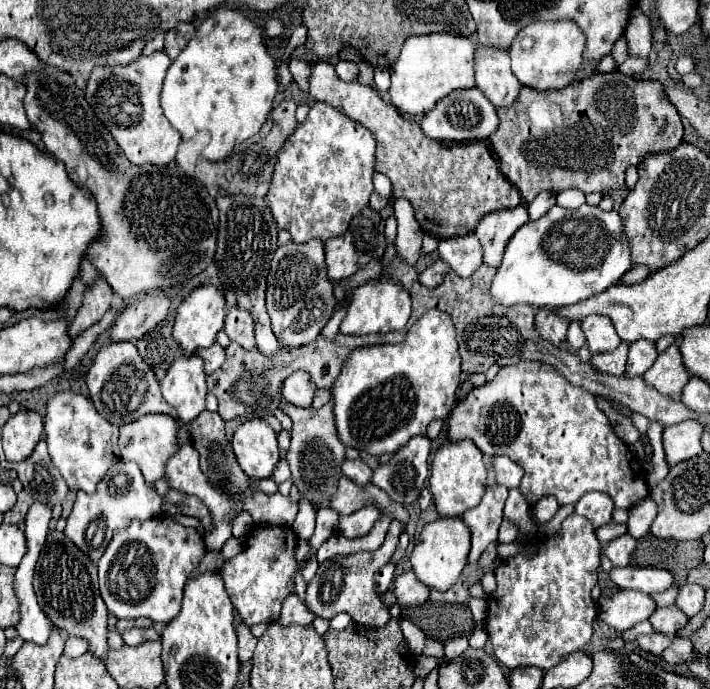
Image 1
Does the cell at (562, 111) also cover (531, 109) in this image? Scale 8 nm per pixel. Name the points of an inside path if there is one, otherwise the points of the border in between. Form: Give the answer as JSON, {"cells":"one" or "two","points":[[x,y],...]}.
{"cells":"one","points":[[561,99]]}

